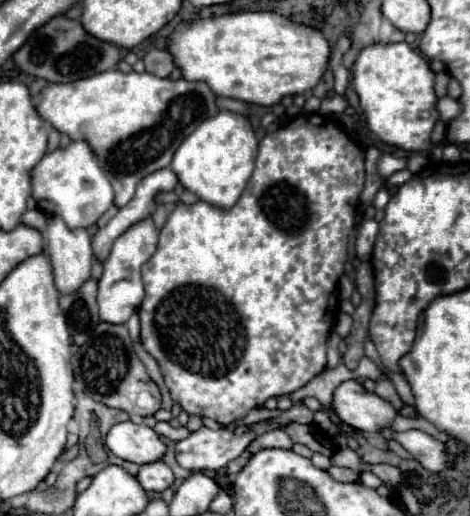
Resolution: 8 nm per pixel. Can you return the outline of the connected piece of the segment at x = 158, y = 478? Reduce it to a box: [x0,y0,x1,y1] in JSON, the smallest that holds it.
[137,460,175,492]

